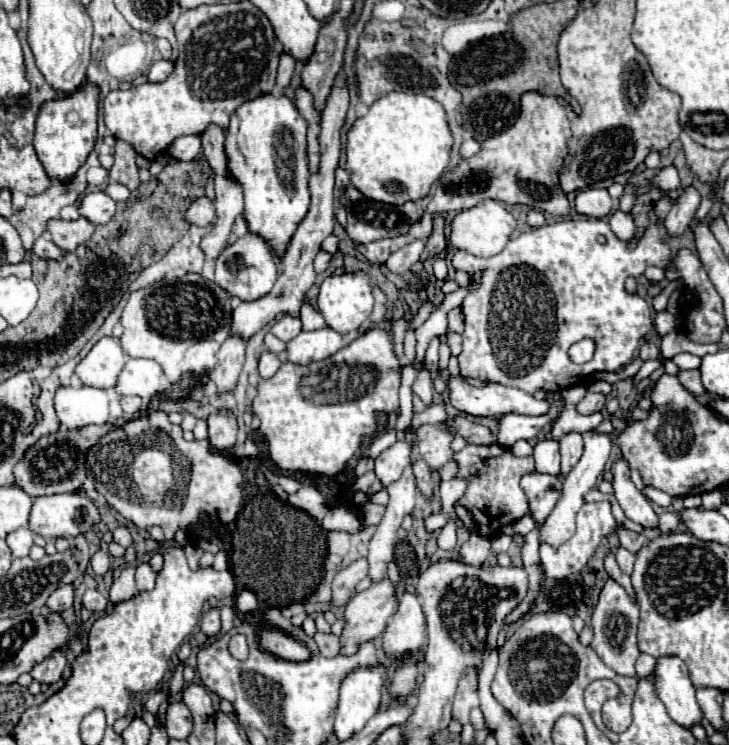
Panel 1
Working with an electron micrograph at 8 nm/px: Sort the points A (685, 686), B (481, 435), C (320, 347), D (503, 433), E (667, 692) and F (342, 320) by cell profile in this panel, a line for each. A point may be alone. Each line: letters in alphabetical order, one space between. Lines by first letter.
A E
B
C
D
F

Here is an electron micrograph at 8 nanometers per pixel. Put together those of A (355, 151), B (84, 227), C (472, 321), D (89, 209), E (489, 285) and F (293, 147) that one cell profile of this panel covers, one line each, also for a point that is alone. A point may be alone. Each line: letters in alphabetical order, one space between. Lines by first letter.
A
B
C E
D
F

